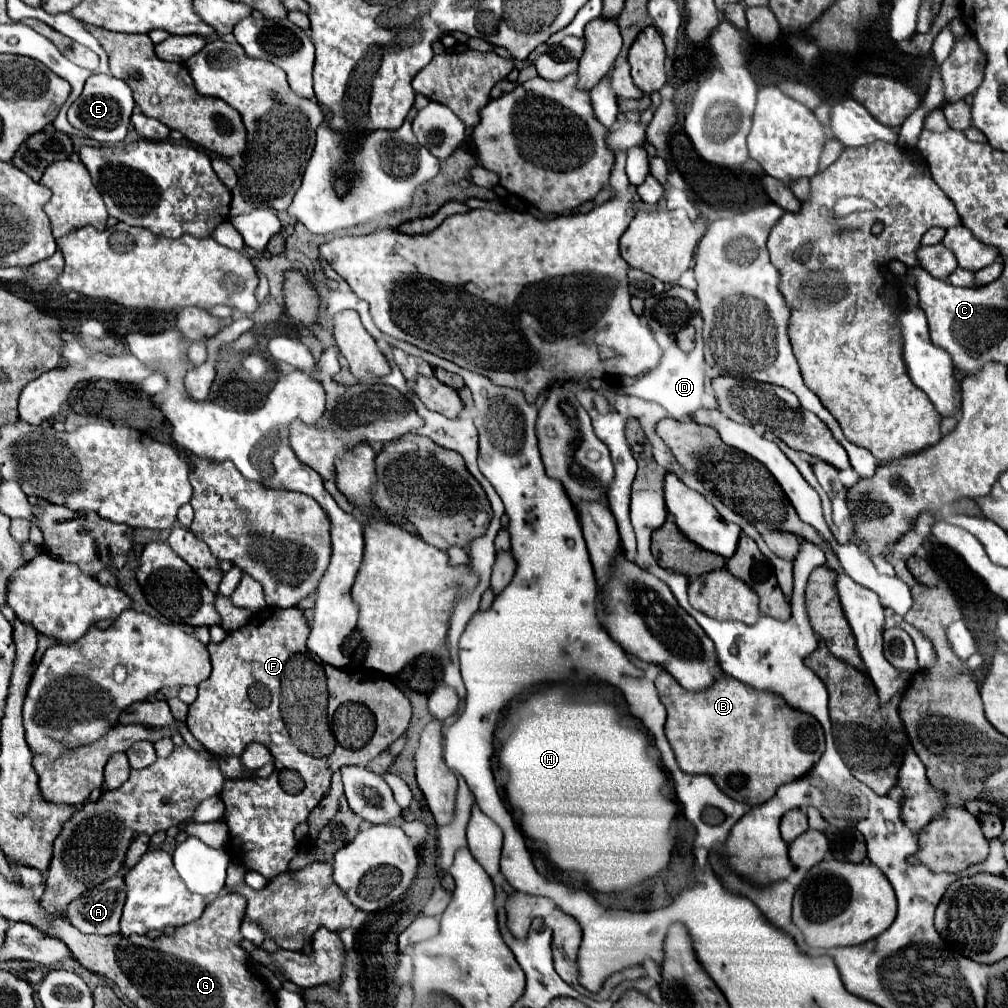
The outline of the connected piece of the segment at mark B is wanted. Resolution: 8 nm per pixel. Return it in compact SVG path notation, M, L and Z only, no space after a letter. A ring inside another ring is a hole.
M663 670L655 686L667 710L665 734L679 768L711 776L721 792L747 806L767 802L779 786L807 774L825 752L823 728L813 716L789 708L777 694L755 690L731 676L703 692L687 692Z

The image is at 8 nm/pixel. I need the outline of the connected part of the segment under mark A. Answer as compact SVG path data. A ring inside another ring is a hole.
M113 876L75 900L67 920L85 934L119 934L125 898L127 888L123 876Z

